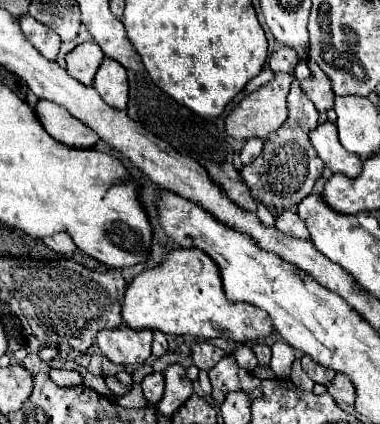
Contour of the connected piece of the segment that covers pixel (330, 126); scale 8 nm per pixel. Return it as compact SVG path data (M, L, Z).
M327 121L327 123L319 125L317 129L311 131L309 139L311 139L313 147L317 149L319 157L325 161L325 165L333 173L343 173L351 179L355 179L361 173L363 161L359 157L355 157L353 153L343 149L343 145L339 143L339 137L337 137L335 123Z

